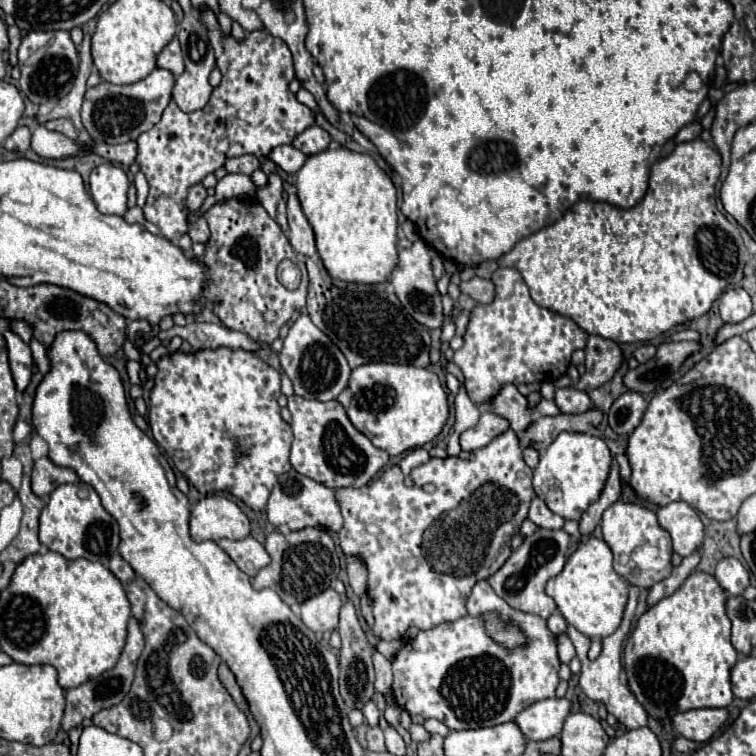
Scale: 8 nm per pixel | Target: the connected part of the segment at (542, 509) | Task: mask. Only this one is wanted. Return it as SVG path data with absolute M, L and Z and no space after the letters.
M533 498L533 502L531 502L529 520L535 522L539 528L551 528L551 530L559 530L559 528L563 528L563 524L565 524L565 520L563 520L561 516L553 514L553 512L545 506L545 502L539 500L539 498Z

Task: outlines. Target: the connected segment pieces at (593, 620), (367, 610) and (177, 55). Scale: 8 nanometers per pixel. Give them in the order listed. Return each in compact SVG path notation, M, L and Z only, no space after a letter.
M585 540L567 560L563 572L547 582L545 592L555 600L567 624L575 626L589 638L605 638L617 630L627 604L627 582L613 570L611 548L599 540Z
M364 593L361 596L360 608L362 612L361 615L363 616L365 621L368 623L368 625L372 628L374 625L374 617L372 614L372 602L371 602L371 598L369 598L367 593Z
M173 38L157 56L157 68L165 68L173 72L173 76L179 76L183 72L183 58L181 58L181 46L179 40Z

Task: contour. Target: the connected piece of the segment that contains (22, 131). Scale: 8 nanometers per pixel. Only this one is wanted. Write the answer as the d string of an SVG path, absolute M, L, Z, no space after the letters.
M19 126L15 130L15 134L11 134L5 142L7 150L15 150L19 154L23 154L27 148L29 148L29 142L31 142L31 130L27 126Z

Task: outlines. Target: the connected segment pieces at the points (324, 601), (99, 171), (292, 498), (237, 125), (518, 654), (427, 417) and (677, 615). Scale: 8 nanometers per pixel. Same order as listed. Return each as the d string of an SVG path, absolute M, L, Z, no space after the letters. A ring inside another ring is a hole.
M329 588L301 602L301 620L313 632L335 630L339 622L339 608L339 594L333 588Z
M111 162L97 166L89 178L91 196L103 214L119 214L127 212L127 174Z
M295 470L283 474L275 484L269 502L267 502L267 518L273 526L289 526L289 530L301 530L305 526L323 528L327 532L339 532L343 526L343 516L339 504L335 500L335 492L309 476L303 476Z
M253 30L243 40L221 34L221 44L223 52L217 58L221 84L213 88L207 106L195 112L183 112L171 100L161 120L137 138L135 162L149 182L149 196L143 206L145 218L157 224L161 234L173 244L177 244L191 228L189 210L185 206L189 186L199 184L209 172L215 172L233 156L269 156L273 148L291 144L297 134L315 122L313 112L299 104L295 94L289 90L295 70L293 56L283 40ZM225 136L231 140L231 148ZM219 138L224 139L219 142Z
M481 580L481 582L477 582L477 584L473 586L473 592L471 592L471 596L469 596L469 600L467 600L467 608L469 608L469 612L467 612L465 618L455 620L455 622L445 622L445 624L439 624L439 626L435 626L435 628L431 628L431 630L419 632L417 638L411 640L411 642L407 642L407 644L401 648L401 652L393 658L393 698L395 698L395 702L397 702L403 710L407 710L409 714L419 714L419 716L423 716L423 718L437 718L437 720L441 720L443 724L447 724L449 730L469 730L469 728L485 728L485 726L497 726L497 724L511 722L521 710L525 710L525 708L531 706L533 702L545 700L545 698L555 698L555 688L557 688L557 684L559 684L559 676L557 676L559 658L557 658L555 634L547 628L547 622L545 622L541 616L537 616L537 614L529 614L529 612L521 612L521 610L511 608L503 598L499 598L499 596L493 592L493 588L489 586L487 580ZM483 612L497 612L499 618L503 618L507 624L517 624L517 626L523 630L523 634L527 636L527 646L523 646L523 648L513 648L513 650L509 650L509 648L499 648L499 644L483 632L483 630L485 630Z
M363 364L351 372L349 388L337 400L343 404L353 426L377 448L387 450L389 456L399 456L431 442L443 430L449 416L447 394L437 374L409 364Z
M693 572L685 584L659 604L649 608L639 620L625 646L625 674L629 688L647 714L667 720L675 712L691 708L725 708L733 700L729 670L739 660L731 646L731 622L725 614L725 592L719 582L705 572Z

